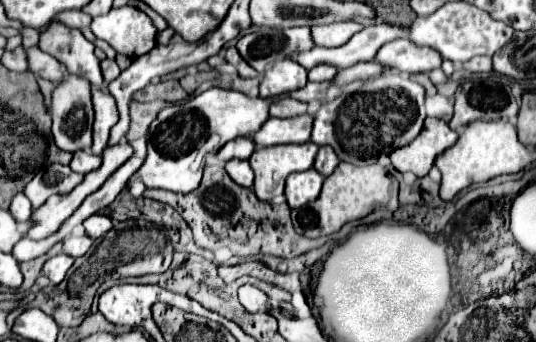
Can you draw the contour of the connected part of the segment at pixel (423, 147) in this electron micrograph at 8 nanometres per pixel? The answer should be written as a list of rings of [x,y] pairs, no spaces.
[[[427,118],[421,134],[403,148],[391,154],[391,162],[399,172],[413,172],[415,176],[425,176],[439,154],[457,142],[459,134],[449,128],[441,118]]]

